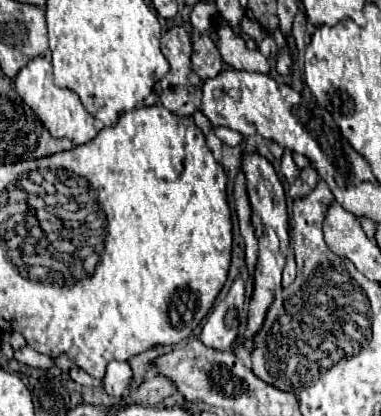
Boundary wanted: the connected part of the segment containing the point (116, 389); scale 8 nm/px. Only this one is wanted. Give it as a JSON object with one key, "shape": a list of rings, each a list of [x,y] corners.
{"shape":[[[110,361],[106,367],[106,375],[102,379],[102,387],[110,397],[122,397],[130,387],[132,369],[126,361]]]}

